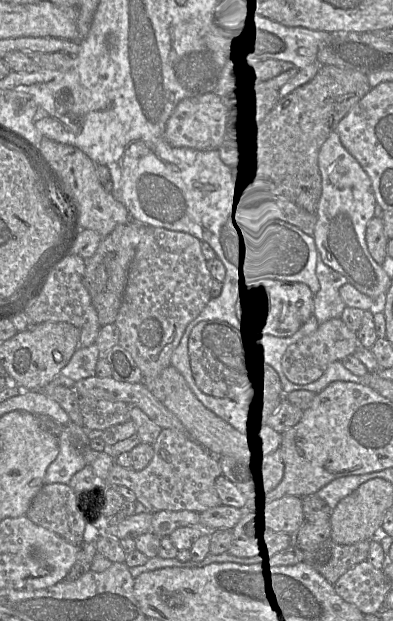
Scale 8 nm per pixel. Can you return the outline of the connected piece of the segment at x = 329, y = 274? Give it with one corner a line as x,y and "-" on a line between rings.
320,254
317,258
316,276
320,290
314,296
314,316
319,324
334,318
341,318
346,304
340,296
340,288
348,283
342,274
327,266

